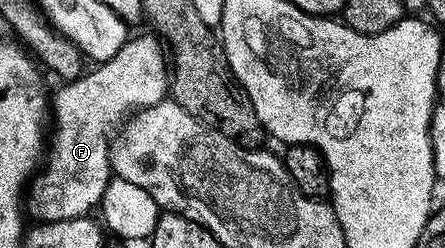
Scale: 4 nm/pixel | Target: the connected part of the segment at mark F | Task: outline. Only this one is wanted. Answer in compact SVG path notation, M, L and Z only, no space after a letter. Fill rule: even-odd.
M146 34L147 36L139 36L136 38L128 38L125 42L125 46L121 46L121 50L117 50L117 54L113 54L113 58L96 63L95 68L91 73L88 71L86 74L80 75L78 80L72 80L62 85L63 89L60 90L56 96L53 96L53 124L55 120L55 137L50 137L49 140L49 156L51 152L51 161L42 165L41 171L30 181L29 191L25 196L25 208L28 213L31 212L36 217L34 218L39 222L54 222L57 220L68 220L69 218L77 218L78 216L91 216L92 213L102 205L103 195L105 194L105 186L113 179L113 173L111 171L111 149L109 147L109 141L112 139L113 133L128 119L130 110L138 110L141 108L148 108L154 104L159 104L169 96L169 60L165 55L165 48L162 43L154 35Z

